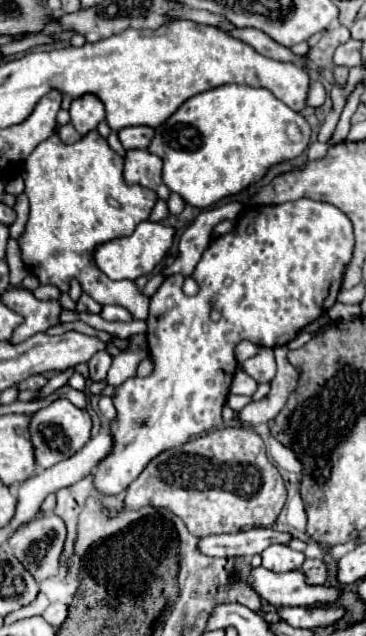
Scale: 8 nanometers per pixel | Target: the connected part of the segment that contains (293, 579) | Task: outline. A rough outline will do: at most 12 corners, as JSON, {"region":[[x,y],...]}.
{"region":[[251,569],[251,589],[275,607],[335,603],[337,587],[303,573]]}

